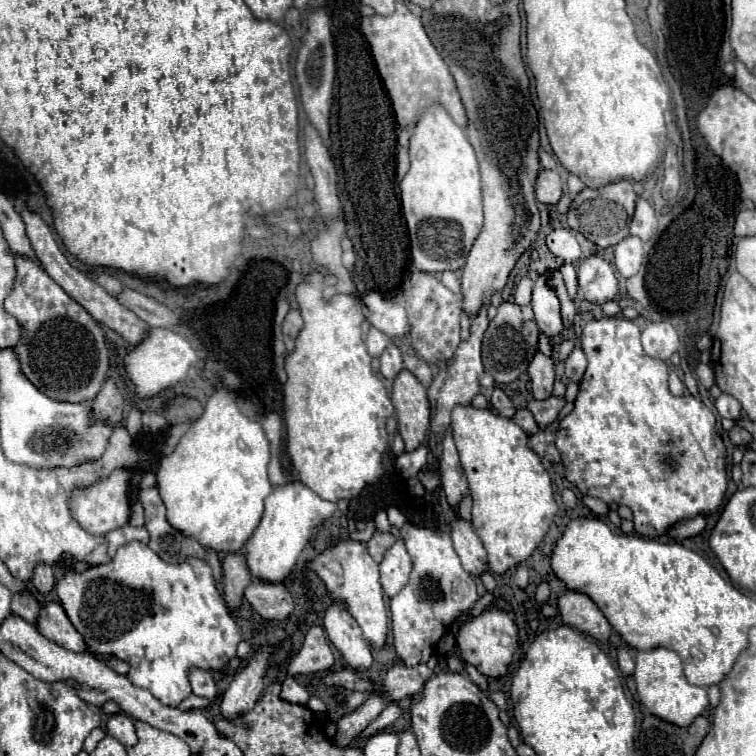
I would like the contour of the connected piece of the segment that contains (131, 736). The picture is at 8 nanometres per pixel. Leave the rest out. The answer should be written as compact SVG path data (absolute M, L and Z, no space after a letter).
M119 712L119 714L113 714L109 716L107 724L105 724L105 730L109 736L117 738L121 744L125 746L135 746L137 744L137 736L135 736L135 726L133 726L133 718Z

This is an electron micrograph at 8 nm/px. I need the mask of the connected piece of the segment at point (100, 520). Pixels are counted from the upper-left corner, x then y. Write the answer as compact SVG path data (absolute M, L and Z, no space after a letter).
M115 470L109 478L97 482L95 486L87 490L73 490L71 494L71 512L75 520L93 536L103 536L115 528L121 528L129 522L129 472L127 470Z

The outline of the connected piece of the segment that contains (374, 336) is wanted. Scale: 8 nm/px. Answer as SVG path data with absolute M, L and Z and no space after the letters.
M369 328L367 332L367 352L371 358L379 358L381 352L387 348L387 344L391 344L391 340L387 340L387 336L383 336L377 328Z

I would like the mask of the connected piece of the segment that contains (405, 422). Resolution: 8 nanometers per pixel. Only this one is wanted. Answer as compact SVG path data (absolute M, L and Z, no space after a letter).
M401 370L393 382L391 400L397 412L397 428L405 442L405 452L413 452L423 444L429 430L431 410L427 388L411 372Z

